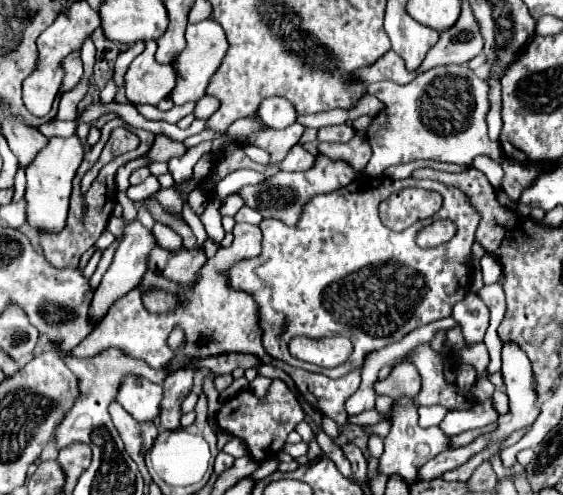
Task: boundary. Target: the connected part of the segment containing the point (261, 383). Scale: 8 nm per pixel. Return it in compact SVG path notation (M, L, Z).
M257 375L255 381L251 383L251 391L253 391L259 399L265 399L265 395L267 395L267 391L269 391L269 385L271 385L271 379Z

